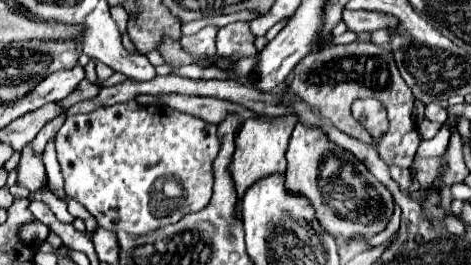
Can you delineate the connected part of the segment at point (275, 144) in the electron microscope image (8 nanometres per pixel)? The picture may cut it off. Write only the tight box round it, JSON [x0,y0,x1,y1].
[231,115,295,217]

